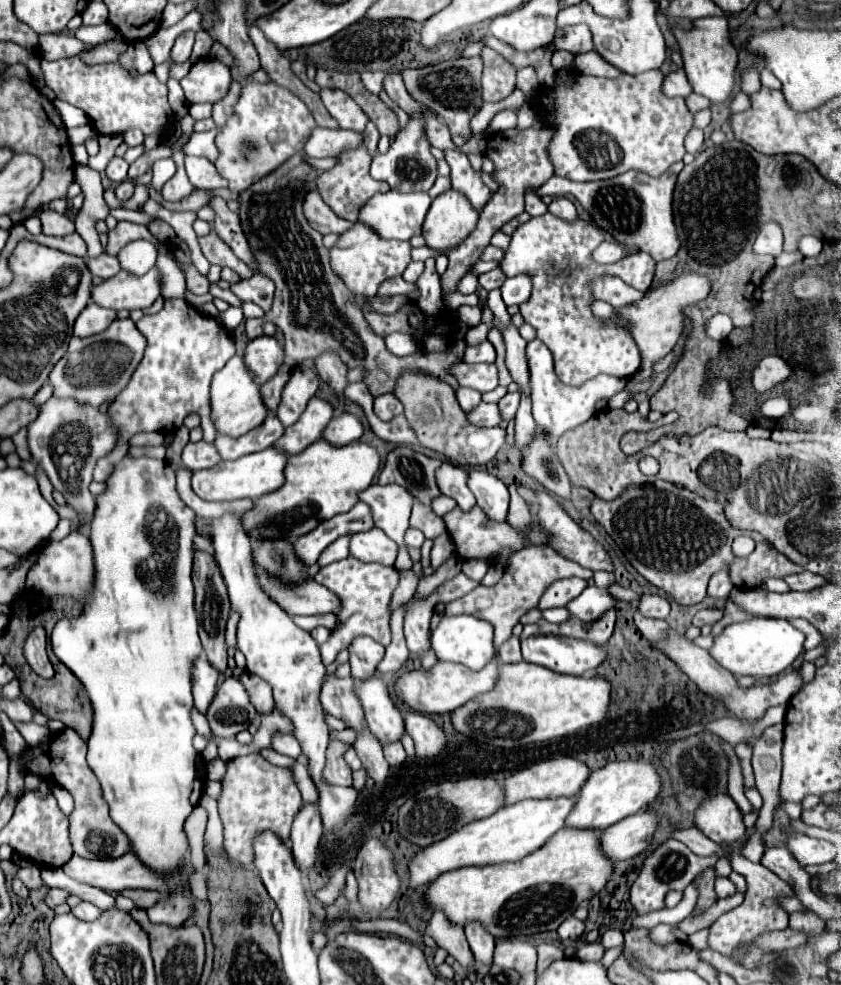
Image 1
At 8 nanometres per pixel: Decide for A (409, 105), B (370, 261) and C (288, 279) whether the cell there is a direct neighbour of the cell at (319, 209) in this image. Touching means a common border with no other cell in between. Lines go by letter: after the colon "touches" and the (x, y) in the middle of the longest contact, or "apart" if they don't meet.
A: apart
B: touches (346, 230)
C: touches (306, 217)

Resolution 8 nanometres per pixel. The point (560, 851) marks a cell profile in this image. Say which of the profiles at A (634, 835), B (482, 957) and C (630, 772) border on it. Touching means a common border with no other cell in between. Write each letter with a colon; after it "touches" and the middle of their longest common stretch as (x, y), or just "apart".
A: touches (602, 851)
B: touches (483, 927)
C: touches (582, 828)

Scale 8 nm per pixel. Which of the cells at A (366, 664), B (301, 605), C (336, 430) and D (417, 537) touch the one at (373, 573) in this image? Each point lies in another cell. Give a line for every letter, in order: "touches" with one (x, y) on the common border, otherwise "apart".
A: touches (369, 637)
B: touches (331, 591)
C: apart
D: apart

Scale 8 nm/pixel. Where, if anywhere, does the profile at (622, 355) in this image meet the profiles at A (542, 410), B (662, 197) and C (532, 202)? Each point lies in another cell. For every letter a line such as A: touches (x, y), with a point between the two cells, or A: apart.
A: touches (573, 385)
B: touches (599, 227)
C: touches (539, 214)

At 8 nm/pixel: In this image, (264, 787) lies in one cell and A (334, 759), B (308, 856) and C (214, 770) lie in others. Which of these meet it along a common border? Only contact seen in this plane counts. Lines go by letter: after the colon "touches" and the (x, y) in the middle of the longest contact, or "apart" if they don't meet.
A: apart
B: touches (293, 820)
C: touches (225, 771)

